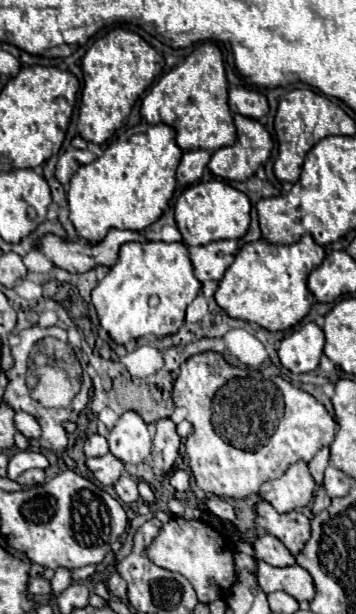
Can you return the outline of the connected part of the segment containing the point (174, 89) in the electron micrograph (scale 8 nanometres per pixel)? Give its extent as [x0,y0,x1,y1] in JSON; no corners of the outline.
[140,42,236,152]

